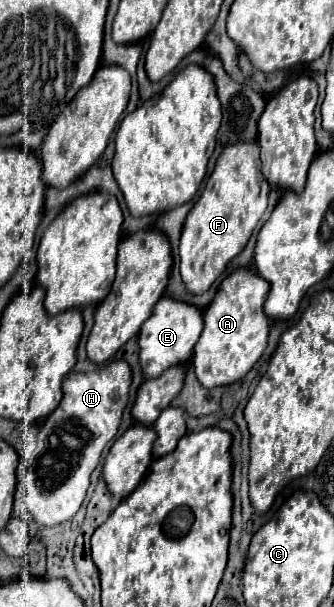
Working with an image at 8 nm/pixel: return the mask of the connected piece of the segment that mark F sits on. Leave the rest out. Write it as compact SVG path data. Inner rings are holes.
M234 143L234 145L224 147L220 157L216 159L216 167L214 167L212 175L206 181L204 193L200 195L200 199L196 201L196 205L190 209L190 213L186 217L182 239L180 239L180 273L182 273L182 279L188 285L190 293L198 295L198 293L208 291L210 285L222 275L228 261L232 261L246 247L254 227L258 225L260 217L266 211L268 191L270 191L270 185L266 183L266 179L260 173L258 143Z

